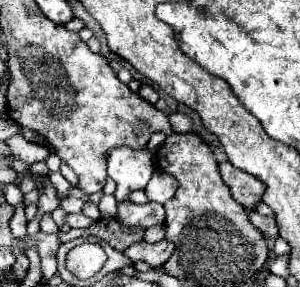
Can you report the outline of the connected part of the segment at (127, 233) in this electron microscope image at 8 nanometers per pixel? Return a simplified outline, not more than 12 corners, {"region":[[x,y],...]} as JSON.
{"region":[[100,218],[90,228],[60,232],[60,242],[94,236],[124,252],[144,238],[144,228]]}

